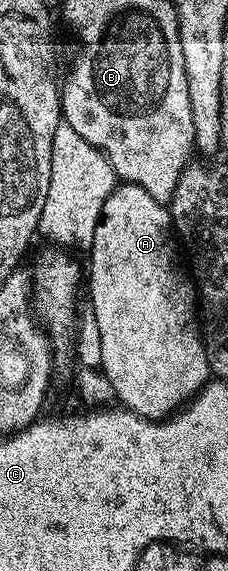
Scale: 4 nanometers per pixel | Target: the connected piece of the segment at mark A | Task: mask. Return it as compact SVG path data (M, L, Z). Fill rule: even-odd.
M117 183L115 190L110 194L110 198L106 198L106 206L102 206L98 230L94 230L94 242L90 249L92 265L86 268L86 290L88 286L88 292L92 295L90 303L98 320L98 331L102 336L102 360L100 364L102 373L110 380L110 385L114 388L115 399L123 407L128 408L134 414L145 416L148 420L163 420L173 415L177 410L183 408L192 397L197 396L200 389L209 383L210 380L208 359L204 349L202 324L199 319L196 321L196 312L198 316L198 300L194 295L194 284L190 279L189 273L186 271L185 265L184 268L180 265L180 260L176 257L175 247L177 248L177 245L174 243L171 211L154 198L150 198L150 194L146 194L146 190L142 190L137 184Z

